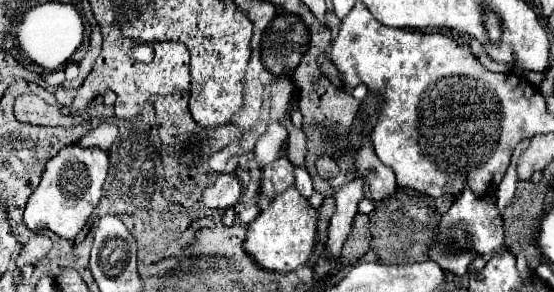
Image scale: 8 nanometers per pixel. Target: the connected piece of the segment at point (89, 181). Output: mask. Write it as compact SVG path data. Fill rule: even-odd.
M77 144L61 148L59 154L47 162L37 190L27 200L23 214L25 226L33 232L47 228L65 240L73 240L101 198L101 186L107 178L107 168L109 158L101 148L79 148Z

